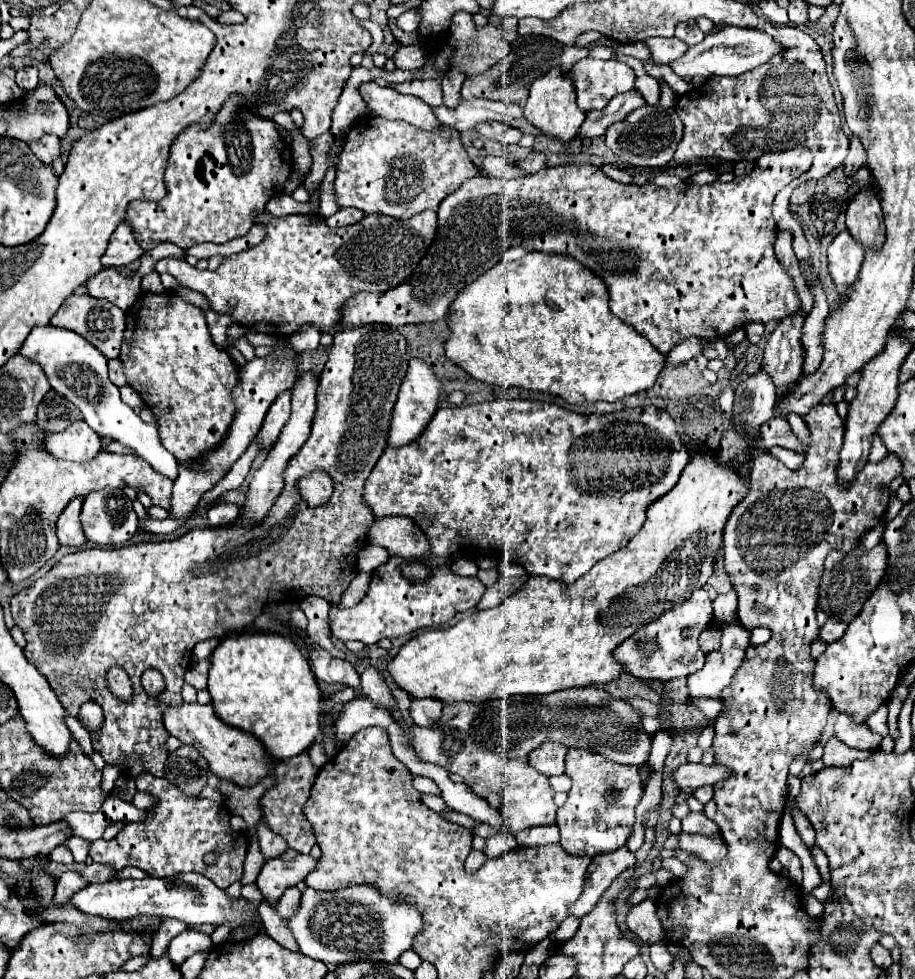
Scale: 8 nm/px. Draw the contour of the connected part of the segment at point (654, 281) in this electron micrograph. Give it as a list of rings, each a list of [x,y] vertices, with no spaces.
[[[796,146],[786,152],[760,156],[748,174],[736,176],[728,184],[680,184],[672,188],[658,188],[650,182],[644,186],[620,184],[592,164],[544,168],[518,180],[476,176],[462,184],[454,196],[442,200],[434,244],[414,270],[414,276],[410,276],[406,284],[400,284],[400,288],[394,288],[394,292],[384,292],[382,296],[362,292],[362,296],[354,296],[354,300],[346,304],[342,324],[364,326],[376,322],[402,326],[436,322],[448,314],[458,292],[474,282],[480,272],[492,268],[500,260],[522,258],[532,250],[570,254],[594,274],[602,276],[608,284],[612,314],[636,328],[662,354],[668,354],[688,336],[714,340],[754,320],[778,322],[790,308],[798,308],[800,300],[790,276],[782,270],[774,254],[778,228],[772,218],[772,202],[774,196],[794,178],[804,174],[810,164],[812,152]]]

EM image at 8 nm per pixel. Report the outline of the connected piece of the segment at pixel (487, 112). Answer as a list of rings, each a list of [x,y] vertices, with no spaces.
[[[460,98],[456,108],[448,108],[444,104],[432,108],[432,112],[438,116],[438,120],[446,126],[454,126],[460,132],[472,130],[474,126],[482,122],[504,122],[508,126],[518,128],[522,134],[532,134],[534,138],[546,136],[538,128],[526,122],[522,116],[520,104],[508,104],[508,102],[494,102],[494,100],[484,100],[484,98],[470,98],[464,100]]]

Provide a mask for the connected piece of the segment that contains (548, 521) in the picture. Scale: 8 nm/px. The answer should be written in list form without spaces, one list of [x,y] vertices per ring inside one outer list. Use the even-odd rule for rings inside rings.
[[[494,400],[494,402],[484,402],[484,404],[466,404],[466,406],[456,406],[456,408],[438,408],[436,416],[424,430],[424,434],[418,438],[418,442],[408,444],[406,448],[386,448],[380,460],[376,462],[372,474],[366,480],[364,488],[364,500],[372,508],[374,516],[408,516],[416,520],[416,524],[422,528],[422,532],[428,536],[430,546],[432,546],[432,556],[426,560],[426,564],[434,570],[434,574],[428,578],[428,582],[408,582],[400,574],[400,564],[402,558],[390,558],[386,564],[378,566],[372,572],[372,582],[368,588],[368,594],[364,596],[362,602],[358,602],[352,608],[330,608],[330,628],[332,634],[340,640],[360,640],[366,646],[376,644],[382,638],[396,638],[410,634],[420,628],[430,628],[430,626],[440,626],[450,622],[456,614],[466,612],[476,608],[480,598],[486,592],[486,586],[480,584],[478,578],[474,576],[456,576],[450,572],[450,564],[458,558],[478,558],[480,550],[484,548],[488,556],[498,556],[512,563],[524,567],[528,574],[544,574],[548,578],[558,578],[562,582],[574,582],[582,574],[586,574],[598,560],[614,554],[620,550],[626,542],[630,542],[632,536],[642,528],[644,518],[646,518],[646,508],[660,496],[664,496],[672,486],[678,482],[680,472],[690,460],[690,448],[682,442],[682,436],[678,434],[676,422],[666,410],[654,408],[654,406],[638,406],[638,408],[624,408],[612,414],[578,414],[570,412],[566,408],[560,408],[550,402],[540,402],[540,400]]]

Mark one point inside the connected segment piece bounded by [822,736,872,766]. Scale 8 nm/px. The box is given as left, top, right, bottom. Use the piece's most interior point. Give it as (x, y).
(836, 753)

